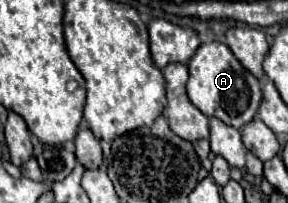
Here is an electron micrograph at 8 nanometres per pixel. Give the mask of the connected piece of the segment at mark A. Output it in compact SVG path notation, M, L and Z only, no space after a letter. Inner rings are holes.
M212 41L212 43L200 45L188 63L188 71L190 71L190 79L186 83L188 99L204 115L216 117L226 125L240 129L246 123L250 123L258 113L258 107L262 101L260 83L250 71L246 71L240 65L240 61L232 55L232 51L224 43Z

